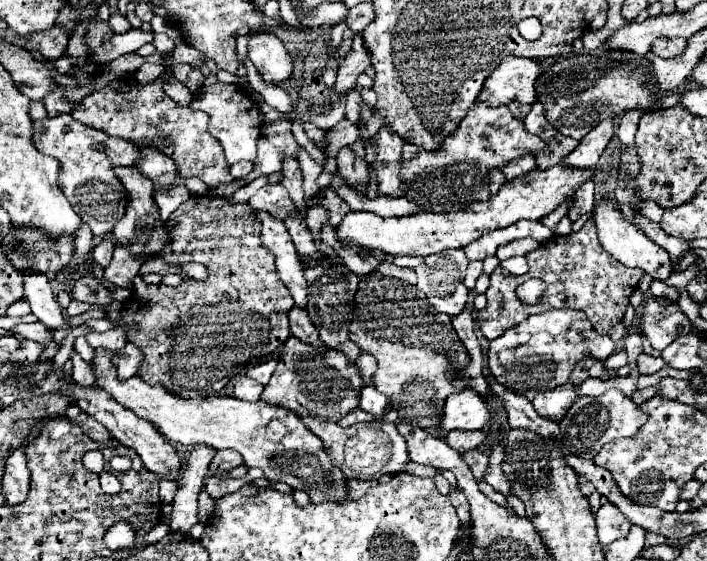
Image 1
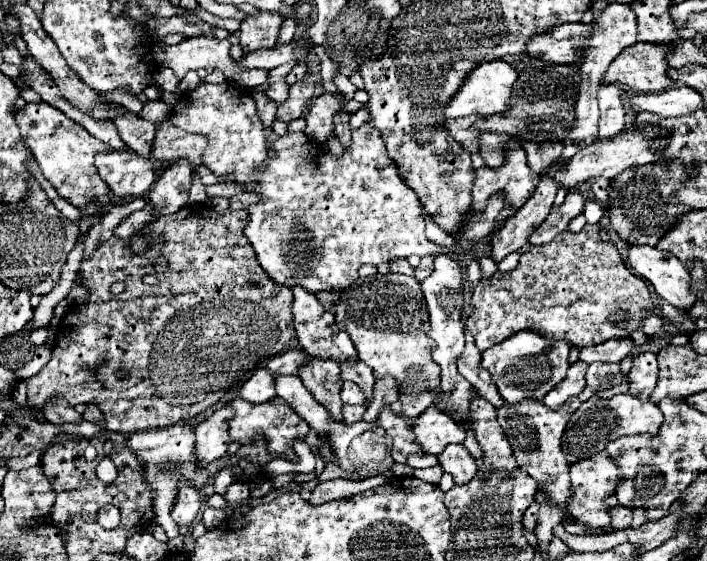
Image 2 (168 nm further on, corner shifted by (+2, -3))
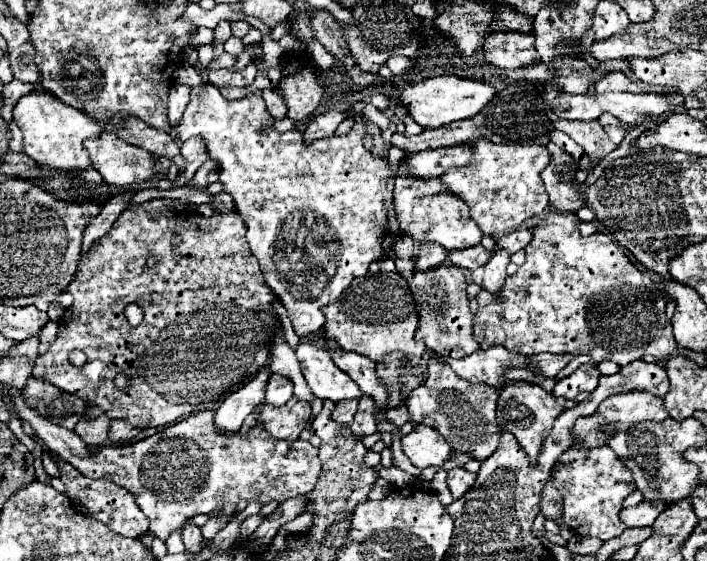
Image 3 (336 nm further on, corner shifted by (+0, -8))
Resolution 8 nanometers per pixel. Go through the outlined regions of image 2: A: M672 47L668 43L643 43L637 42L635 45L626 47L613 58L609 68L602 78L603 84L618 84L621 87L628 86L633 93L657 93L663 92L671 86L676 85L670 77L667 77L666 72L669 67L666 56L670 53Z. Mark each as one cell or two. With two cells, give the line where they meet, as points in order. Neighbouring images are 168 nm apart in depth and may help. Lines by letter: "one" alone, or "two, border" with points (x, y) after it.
A: one

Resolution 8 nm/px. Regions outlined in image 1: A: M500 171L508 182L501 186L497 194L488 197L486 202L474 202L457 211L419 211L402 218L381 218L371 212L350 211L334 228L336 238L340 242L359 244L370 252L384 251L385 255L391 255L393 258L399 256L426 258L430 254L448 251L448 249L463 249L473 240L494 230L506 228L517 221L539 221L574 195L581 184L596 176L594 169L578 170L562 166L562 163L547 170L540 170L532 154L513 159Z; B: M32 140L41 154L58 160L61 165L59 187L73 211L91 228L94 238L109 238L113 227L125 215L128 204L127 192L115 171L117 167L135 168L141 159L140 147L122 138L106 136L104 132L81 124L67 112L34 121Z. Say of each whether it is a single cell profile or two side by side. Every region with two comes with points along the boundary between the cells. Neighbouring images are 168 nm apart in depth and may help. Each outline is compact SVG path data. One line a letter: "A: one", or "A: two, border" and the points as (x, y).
A: two, border (537, 169), (522, 176), (508, 181)
B: one

